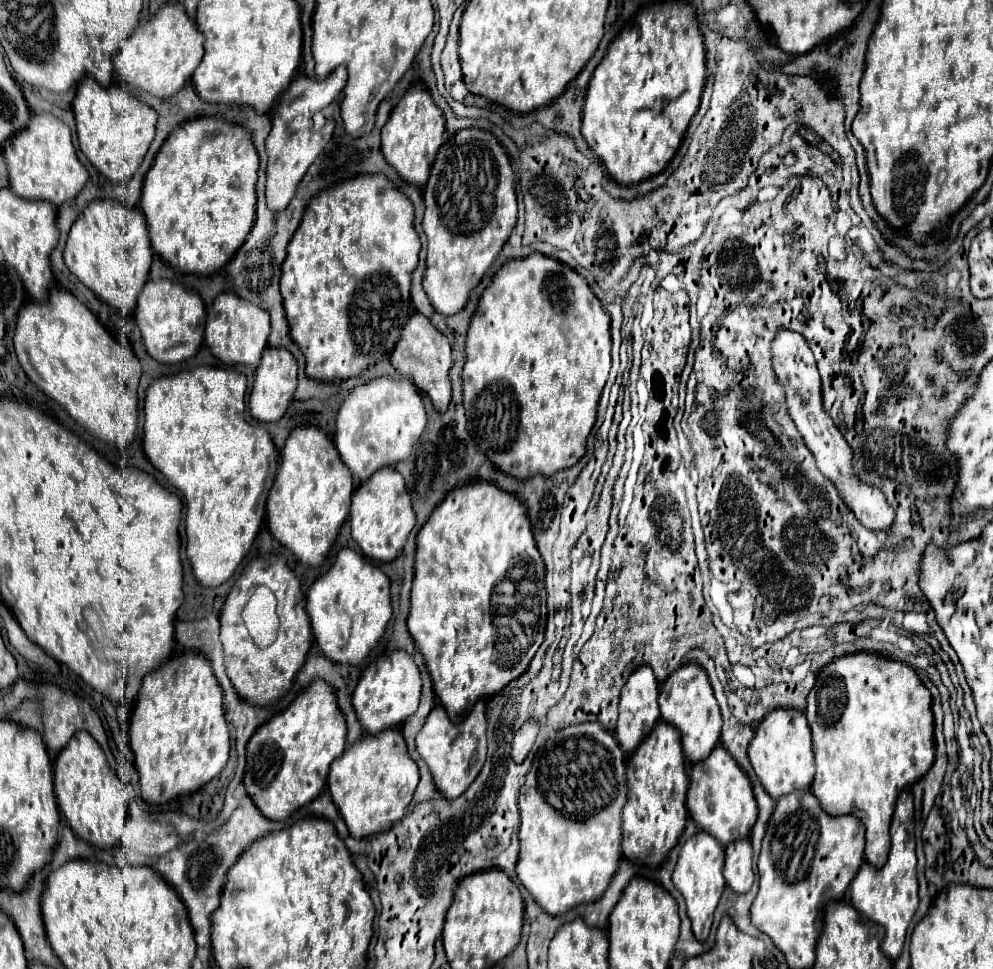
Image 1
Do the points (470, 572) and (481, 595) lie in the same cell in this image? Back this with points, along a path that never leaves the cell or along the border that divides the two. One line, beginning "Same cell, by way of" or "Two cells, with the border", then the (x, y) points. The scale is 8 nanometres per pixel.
Same cell, by way of (475, 582)

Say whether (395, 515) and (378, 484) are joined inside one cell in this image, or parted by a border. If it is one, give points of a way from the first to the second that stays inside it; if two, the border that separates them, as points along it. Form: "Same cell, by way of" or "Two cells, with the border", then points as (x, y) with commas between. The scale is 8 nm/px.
Same cell, by way of (388, 517)

